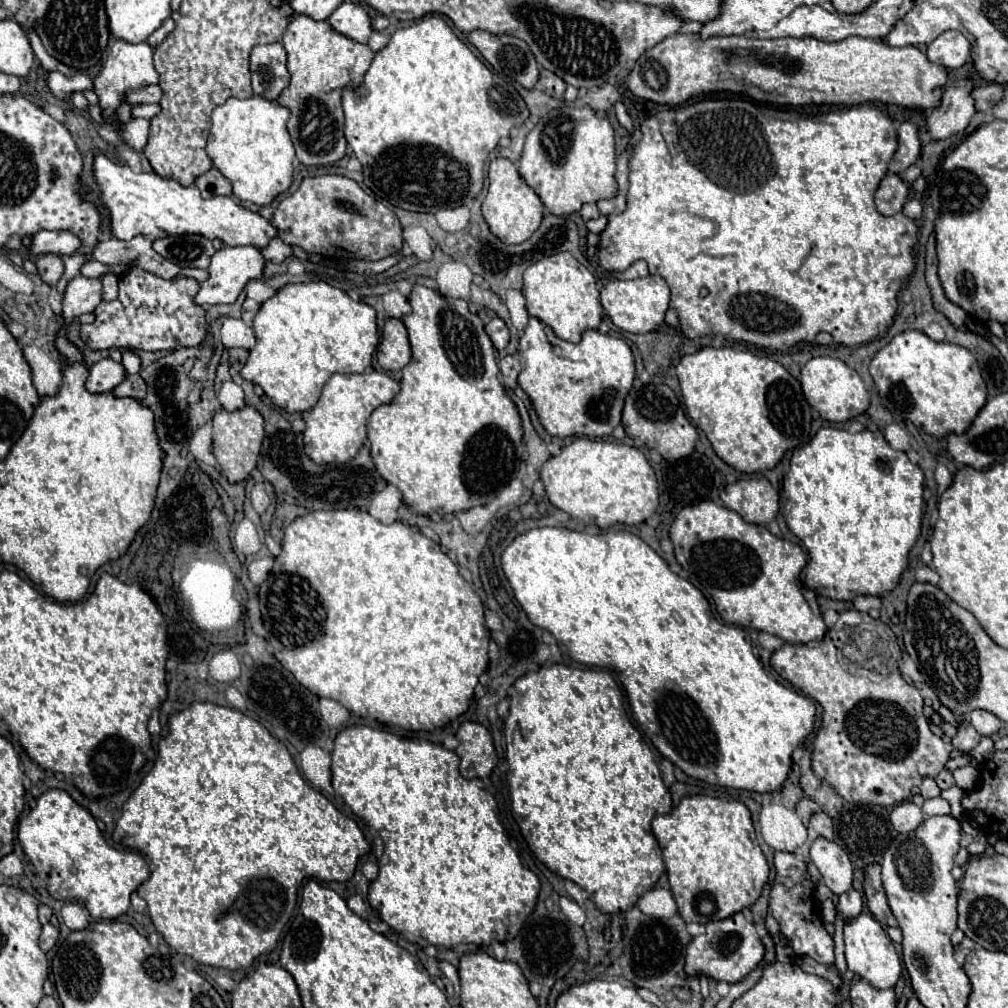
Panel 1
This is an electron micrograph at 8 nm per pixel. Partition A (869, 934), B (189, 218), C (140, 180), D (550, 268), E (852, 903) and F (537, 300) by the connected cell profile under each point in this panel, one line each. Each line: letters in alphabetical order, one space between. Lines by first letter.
A
B C
D F
E

